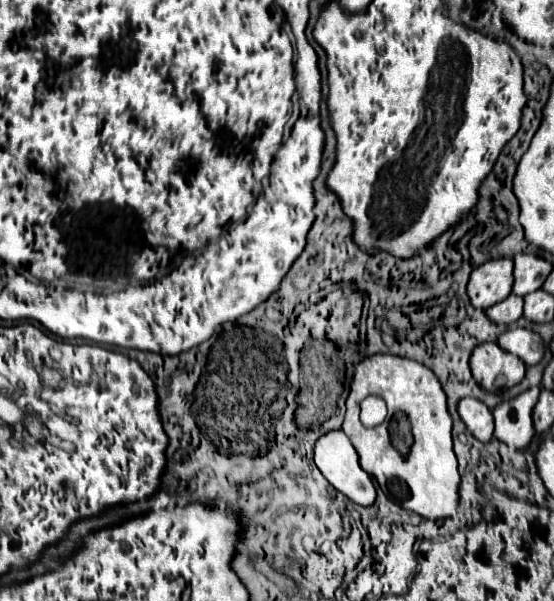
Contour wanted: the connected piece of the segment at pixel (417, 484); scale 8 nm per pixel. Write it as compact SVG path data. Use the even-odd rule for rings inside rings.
M375 354L357 364L347 398L343 432L355 446L361 468L373 474L381 486L385 486L385 494L401 508L411 510L427 520L451 518L459 506L461 474L457 470L457 458L451 442L451 422L453 420L447 410L447 398L441 390L441 382L427 366L393 354ZM365 396L381 396L389 408L387 420L375 428L365 428L359 420L359 404ZM395 412L403 412L413 428L415 442L409 458L399 456L389 440L387 426Z

